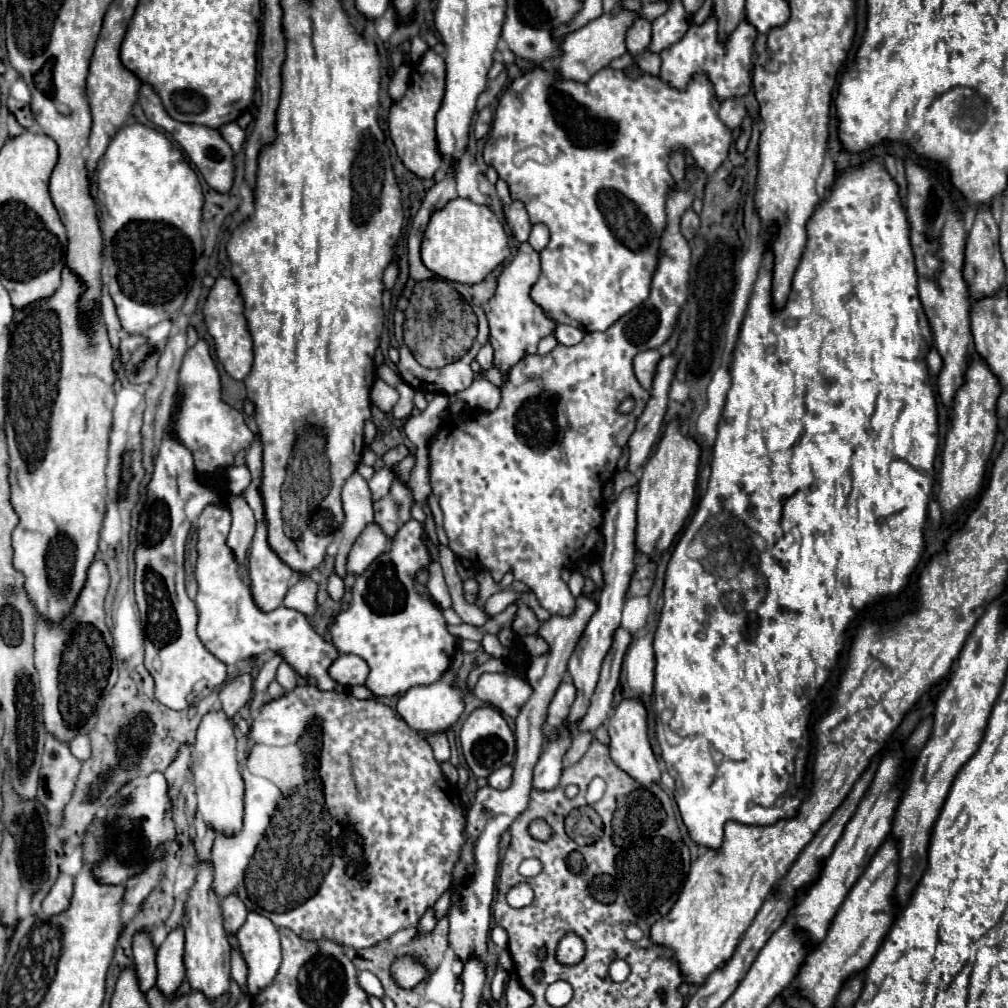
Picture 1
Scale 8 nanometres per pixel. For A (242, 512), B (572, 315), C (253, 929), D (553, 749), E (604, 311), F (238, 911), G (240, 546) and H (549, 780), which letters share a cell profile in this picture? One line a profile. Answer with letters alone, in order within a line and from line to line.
A G
B E
C
D H
F

